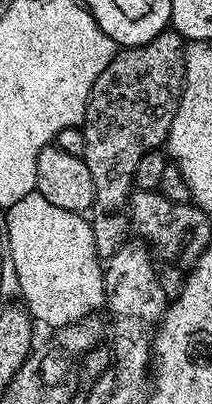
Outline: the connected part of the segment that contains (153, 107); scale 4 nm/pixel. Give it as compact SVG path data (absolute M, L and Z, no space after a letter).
M126 47L118 51L112 61L96 79L94 90L87 100L85 120L80 128L84 137L84 151L81 155L92 175L94 204L89 214L92 238L99 258L108 259L116 255L121 245L127 244L126 233L131 232L130 215L127 212L130 194L134 192L134 176L137 163L144 155L161 150L167 144L169 129L176 115L178 101L182 98L183 77L186 74L183 50L154 49L158 47Z

